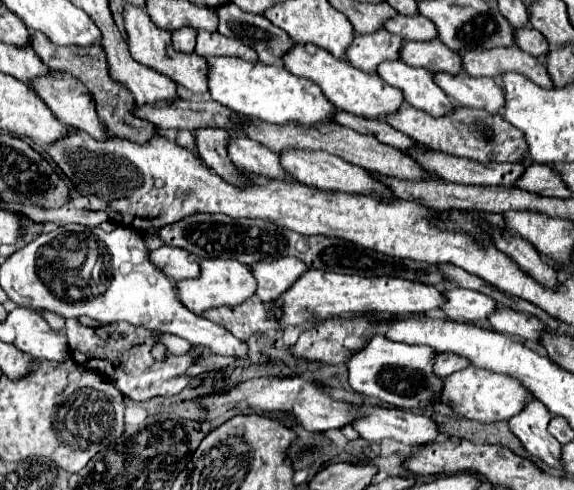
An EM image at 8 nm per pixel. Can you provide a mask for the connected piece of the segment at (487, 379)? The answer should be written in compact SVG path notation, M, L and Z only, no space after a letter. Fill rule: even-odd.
M471 365L447 377L441 399L445 405L451 405L459 413L459 417L493 423L493 421L507 421L509 417L515 417L531 397L529 391L515 377L509 377L505 373L489 373L485 369L477 369Z

